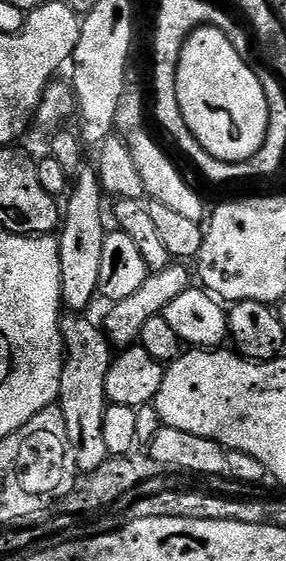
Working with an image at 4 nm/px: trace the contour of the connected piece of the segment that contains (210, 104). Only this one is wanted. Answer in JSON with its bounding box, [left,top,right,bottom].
[176,26,270,166]

